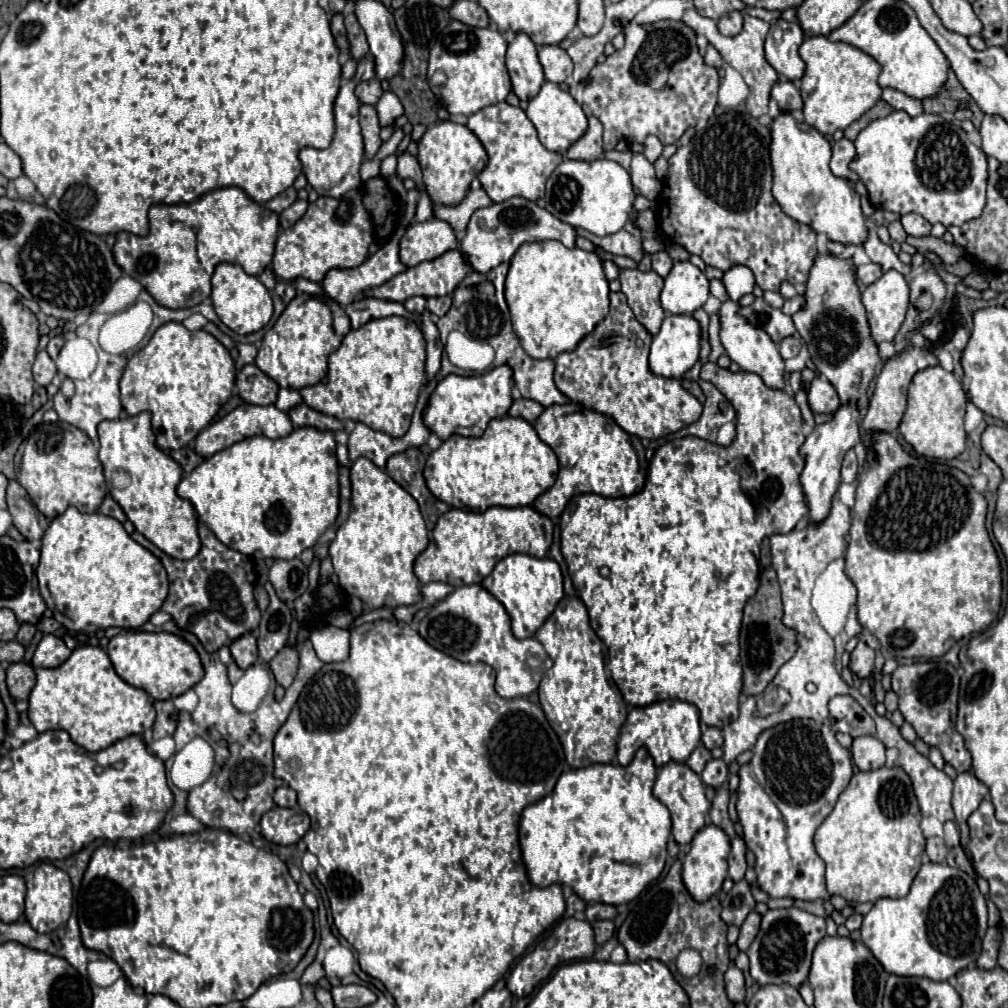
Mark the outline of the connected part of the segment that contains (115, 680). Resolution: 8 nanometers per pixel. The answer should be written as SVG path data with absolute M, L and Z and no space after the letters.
M84 646L84 648L76 648L70 654L70 658L58 668L36 668L36 686L32 688L32 694L30 694L28 716L38 732L66 730L78 746L86 748L88 752L100 752L130 734L144 734L144 730L152 728L156 712L148 692L124 682L116 674L108 654L102 648Z

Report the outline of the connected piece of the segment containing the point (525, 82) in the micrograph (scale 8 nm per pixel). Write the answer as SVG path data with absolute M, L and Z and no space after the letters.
M518 32L508 44L506 68L510 72L512 92L520 100L530 100L540 92L540 86L544 84L544 72L536 56L536 46L528 34Z

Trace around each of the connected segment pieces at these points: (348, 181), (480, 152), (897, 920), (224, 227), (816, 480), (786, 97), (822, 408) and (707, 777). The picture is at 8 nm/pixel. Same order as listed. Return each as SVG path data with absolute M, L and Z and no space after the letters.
M366 54L360 62L358 62L358 72L352 80L348 80L342 88L340 94L336 98L334 104L334 114L336 114L336 134L332 138L332 144L326 150L316 150L316 148L302 148L298 158L304 166L304 174L308 178L308 184L320 194L320 196L330 196L330 198L340 198L342 194L346 194L352 188L362 186L360 180L360 164L364 162L364 144L362 144L362 134L360 134L360 122L358 122L358 108L360 102L354 96L354 86L356 82L362 80L370 80L376 74L374 70L374 58L372 54Z
M452 120L436 122L432 128L426 130L422 140L418 142L418 162L424 174L424 186L434 204L456 206L466 196L470 182L476 178L476 164L480 160L488 160L488 154L480 140L462 124Z
M926 862L920 866L908 896L904 898L880 898L862 922L862 942L872 950L876 960L886 972L896 976L924 976L930 980L948 980L964 970L980 956L980 944L986 934L988 908L986 898L978 890L976 880L948 864Z
M216 188L188 204L154 204L148 212L148 218L148 236L118 232L112 254L122 272L138 280L144 290L164 308L190 308L204 302L210 296L210 278L214 266L220 262L238 264L246 274L252 276L260 276L272 262L274 244L278 238L278 216L272 214L272 210L264 210L262 204L252 202L240 188Z
M856 402L842 404L828 422L814 426L814 430L806 436L806 442L802 446L802 454L806 456L806 466L800 474L800 482L804 488L806 504L810 508L810 522L820 522L828 516L832 496L838 490L840 484L840 464L844 454L854 448L860 442L860 418L864 412L858 408Z
M778 80L772 86L772 98L776 98L776 102L778 102L782 112L792 112L792 110L800 110L802 108L800 90L790 80Z
M816 376L810 384L808 404L818 414L832 414L840 406L840 400L838 400L836 388L828 380Z
M712 758L712 760L706 764L706 768L704 768L704 772L702 772L700 776L702 776L702 782L704 782L706 786L716 788L716 786L720 786L720 784L726 782L726 778L728 778L728 766L726 766L724 760L714 760L714 758Z

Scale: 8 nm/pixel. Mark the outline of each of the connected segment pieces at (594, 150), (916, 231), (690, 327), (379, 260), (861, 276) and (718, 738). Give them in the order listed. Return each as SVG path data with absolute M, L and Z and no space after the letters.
M588 118L588 130L566 150L566 158L570 160L598 160L602 158L602 124L598 118Z
M914 212L904 214L900 218L900 222L902 222L906 234L910 234L910 236L928 236L930 228L932 228L932 224L926 218L922 218L920 214L914 214Z
M668 314L650 346L650 370L664 378L682 378L700 356L700 324L692 314Z
M396 230L394 236L390 238L390 242L386 242L376 254L372 254L366 262L362 262L360 266L356 268L332 268L328 270L328 274L324 276L324 280L320 282L322 290L326 296L330 296L332 300L336 300L338 304L350 304L356 296L360 296L362 292L366 292L368 288L376 288L376 286L382 286L384 282L388 282L390 278L394 278L396 274L404 272L406 266L400 262L400 256L398 256L398 242L402 238L404 230Z
M868 262L868 264L862 264L856 268L856 276L858 276L858 282L868 286L872 282L876 282L880 276L882 276L882 266L880 264L874 264L874 262Z
M706 726L702 732L702 742L704 742L704 746L708 746L708 750L720 748L722 746L722 732L714 726Z

